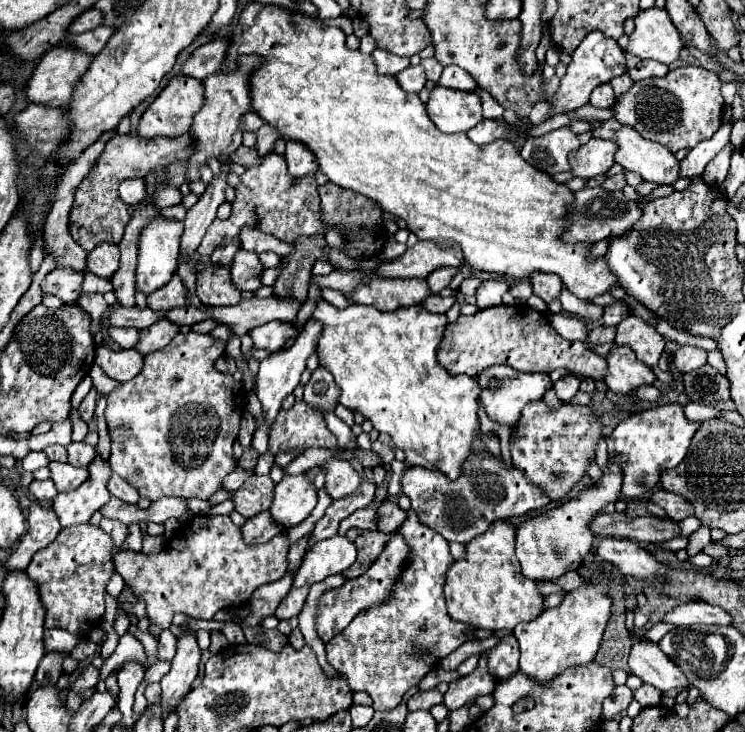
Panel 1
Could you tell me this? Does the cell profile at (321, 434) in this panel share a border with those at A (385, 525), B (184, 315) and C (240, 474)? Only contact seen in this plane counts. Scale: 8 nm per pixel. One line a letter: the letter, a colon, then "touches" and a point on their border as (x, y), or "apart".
A: apart
B: apart
C: apart

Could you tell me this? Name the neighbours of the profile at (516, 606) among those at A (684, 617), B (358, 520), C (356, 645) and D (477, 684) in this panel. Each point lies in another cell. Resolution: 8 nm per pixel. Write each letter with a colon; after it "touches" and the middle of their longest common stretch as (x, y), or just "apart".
A: apart
B: apart
C: touches (445, 601)
D: apart

